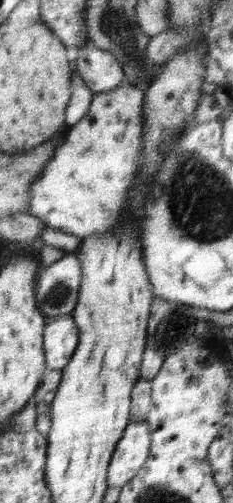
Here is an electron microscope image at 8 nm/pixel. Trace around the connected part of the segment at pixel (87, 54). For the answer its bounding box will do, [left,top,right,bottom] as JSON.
[77,45,125,95]

